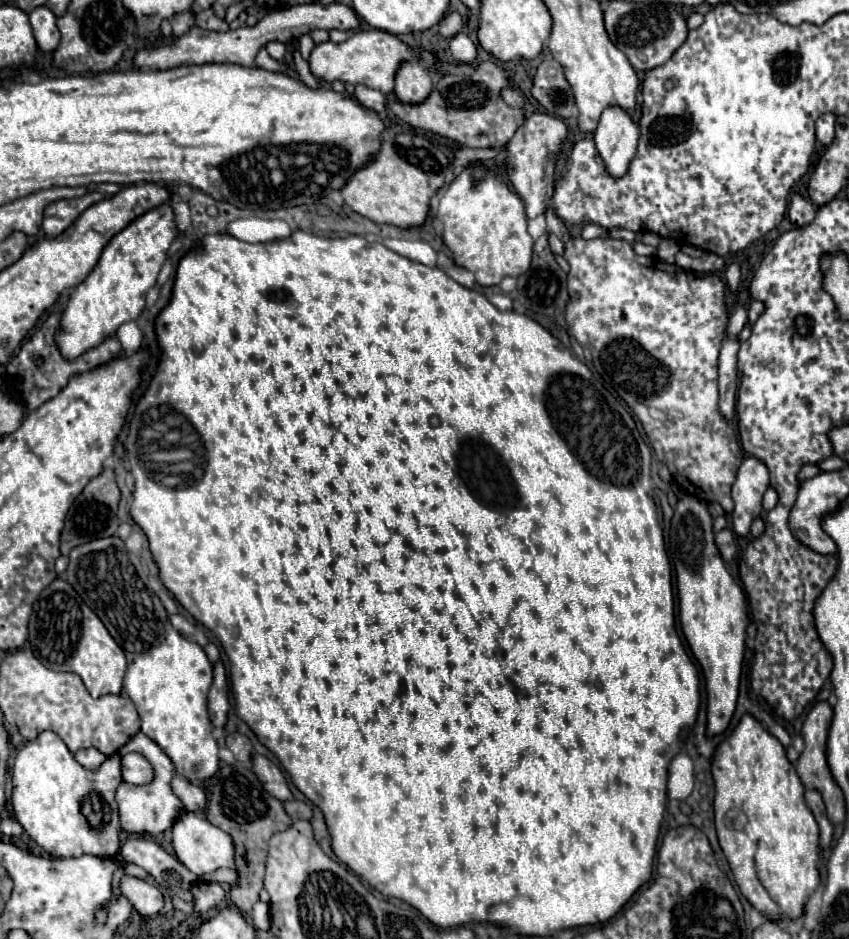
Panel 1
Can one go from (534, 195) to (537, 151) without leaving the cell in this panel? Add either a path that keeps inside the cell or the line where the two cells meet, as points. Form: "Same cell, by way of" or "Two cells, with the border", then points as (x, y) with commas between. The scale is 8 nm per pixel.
Same cell, by way of (533, 173)

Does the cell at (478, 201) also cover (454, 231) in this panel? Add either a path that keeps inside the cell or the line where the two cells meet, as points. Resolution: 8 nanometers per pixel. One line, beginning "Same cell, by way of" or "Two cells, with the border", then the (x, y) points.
Same cell, by way of (467, 217)

